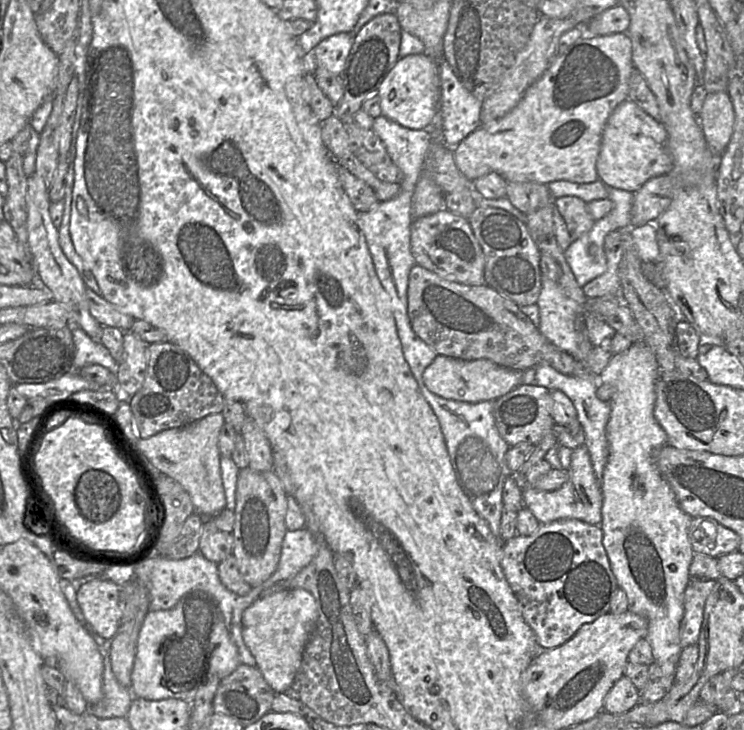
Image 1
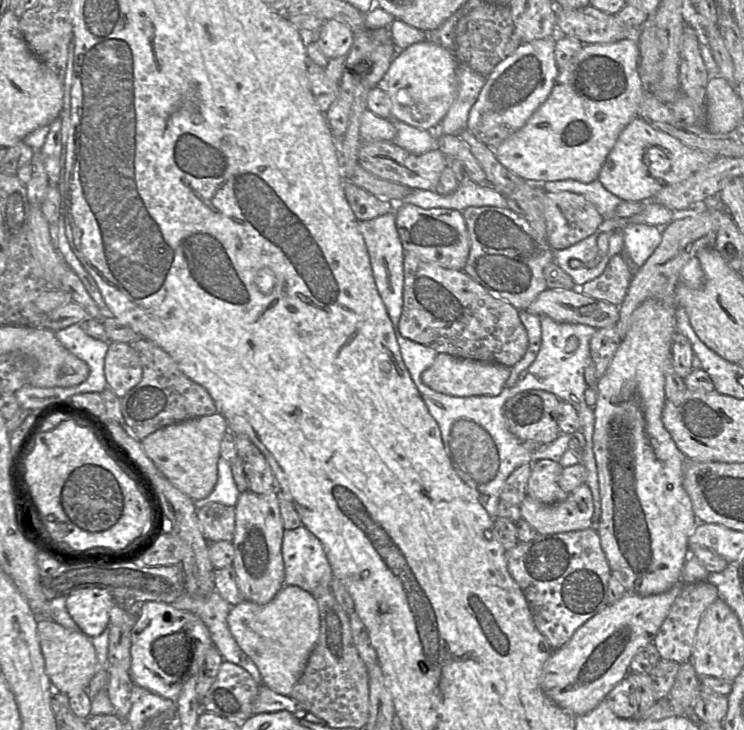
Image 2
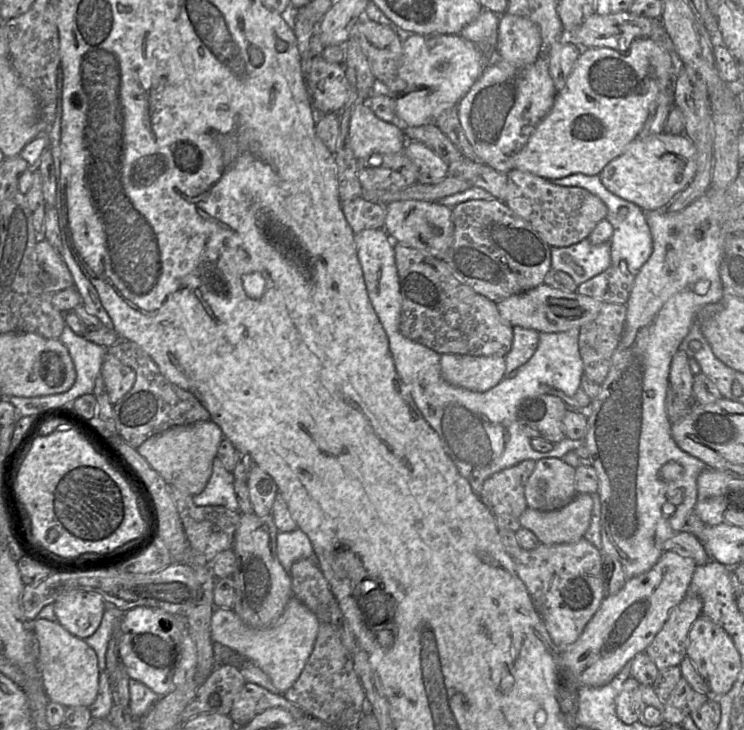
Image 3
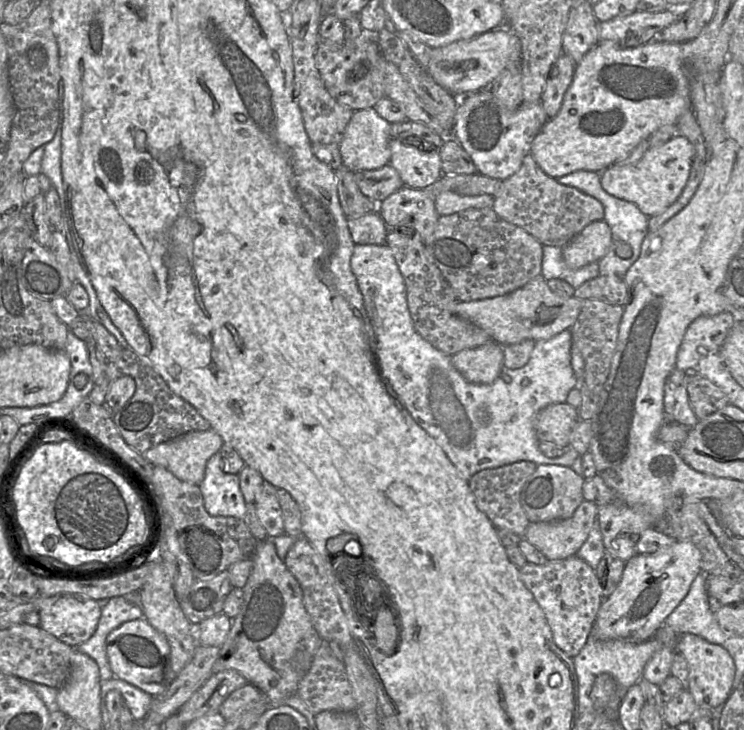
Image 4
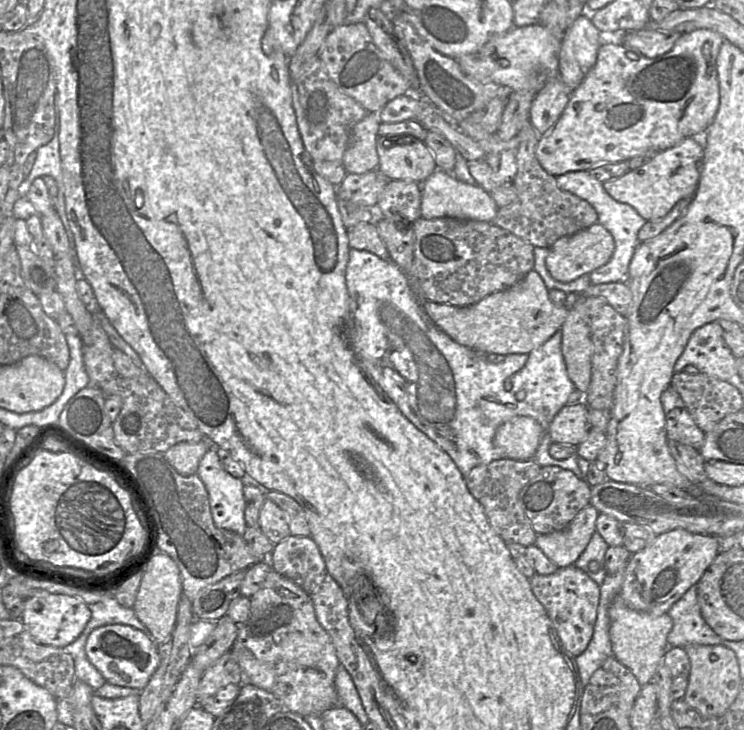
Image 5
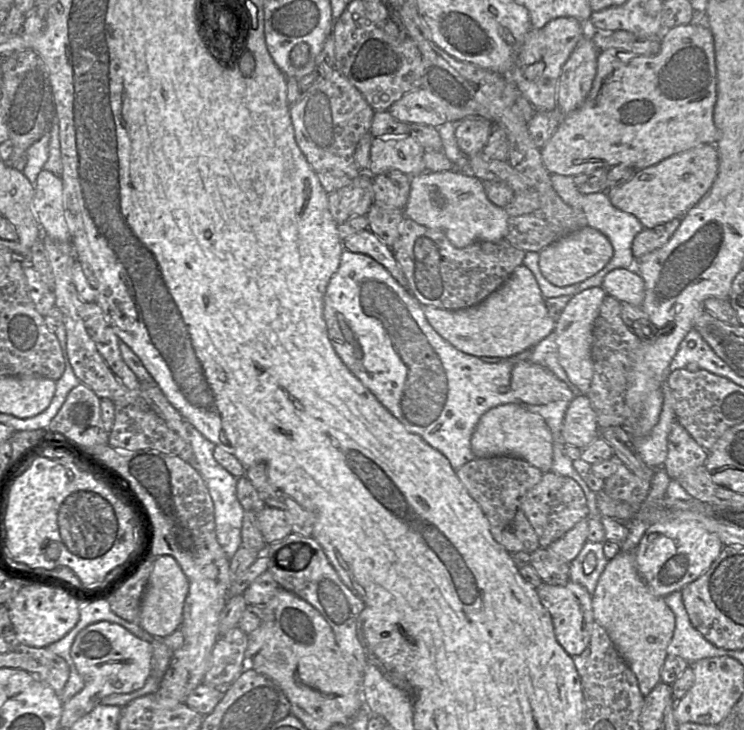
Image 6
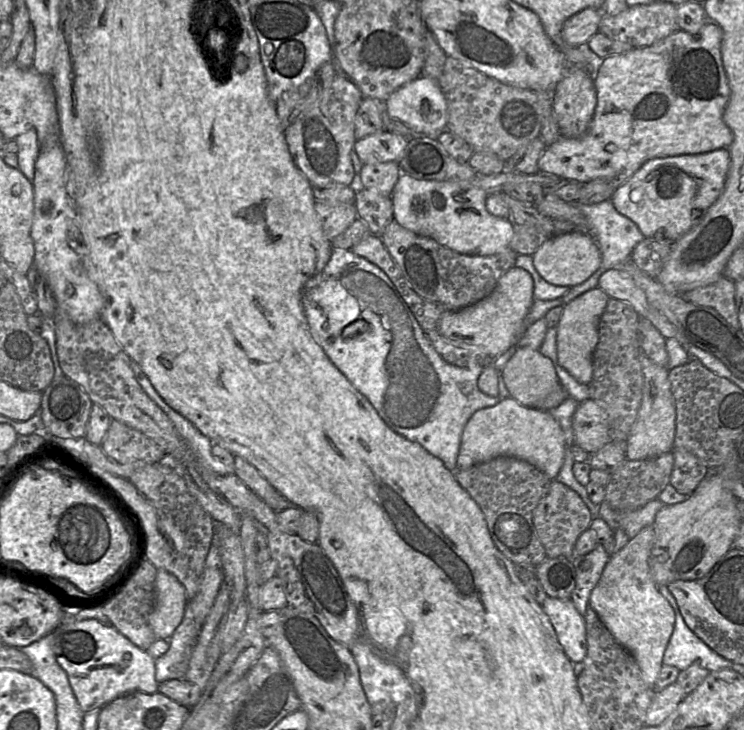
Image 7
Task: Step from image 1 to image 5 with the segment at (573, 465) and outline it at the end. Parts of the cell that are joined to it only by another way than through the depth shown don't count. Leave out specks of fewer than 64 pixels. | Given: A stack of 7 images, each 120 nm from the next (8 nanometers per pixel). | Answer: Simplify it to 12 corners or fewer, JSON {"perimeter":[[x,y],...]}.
{"perimeter":[[588,504],[536,545],[558,568],[574,565],[596,531]]}

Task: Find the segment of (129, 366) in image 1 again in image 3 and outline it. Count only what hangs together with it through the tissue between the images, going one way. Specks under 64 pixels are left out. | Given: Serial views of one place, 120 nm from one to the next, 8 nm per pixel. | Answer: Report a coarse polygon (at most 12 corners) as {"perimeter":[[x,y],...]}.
{"perimeter":[[107,354],[101,375],[113,405],[132,388],[135,371]]}

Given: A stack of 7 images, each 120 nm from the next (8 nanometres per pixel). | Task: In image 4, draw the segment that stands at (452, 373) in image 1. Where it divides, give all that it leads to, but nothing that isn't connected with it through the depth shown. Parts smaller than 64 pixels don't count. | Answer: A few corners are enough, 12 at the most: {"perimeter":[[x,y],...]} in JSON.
{"perimeter":[[490,341],[452,355],[468,382],[501,375],[503,346]]}

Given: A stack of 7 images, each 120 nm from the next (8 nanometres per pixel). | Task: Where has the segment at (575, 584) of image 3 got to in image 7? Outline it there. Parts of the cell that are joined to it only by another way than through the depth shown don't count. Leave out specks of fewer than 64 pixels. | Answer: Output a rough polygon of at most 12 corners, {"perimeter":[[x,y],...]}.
{"perimeter":[[571,599],[542,609],[572,663],[587,654],[586,625]]}

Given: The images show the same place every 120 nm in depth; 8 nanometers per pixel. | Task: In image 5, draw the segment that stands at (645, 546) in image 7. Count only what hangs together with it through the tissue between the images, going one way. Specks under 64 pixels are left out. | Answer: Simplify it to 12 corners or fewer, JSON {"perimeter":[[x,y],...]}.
{"perimeter":[[609,607],[613,656],[641,686],[667,651],[668,613]]}

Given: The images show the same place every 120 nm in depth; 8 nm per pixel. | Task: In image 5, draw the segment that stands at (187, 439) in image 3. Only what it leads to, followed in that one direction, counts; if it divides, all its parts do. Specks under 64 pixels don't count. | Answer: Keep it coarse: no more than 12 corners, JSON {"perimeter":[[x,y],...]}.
{"perimeter":[[206,438],[180,442],[163,455],[179,474],[197,472],[211,446]]}

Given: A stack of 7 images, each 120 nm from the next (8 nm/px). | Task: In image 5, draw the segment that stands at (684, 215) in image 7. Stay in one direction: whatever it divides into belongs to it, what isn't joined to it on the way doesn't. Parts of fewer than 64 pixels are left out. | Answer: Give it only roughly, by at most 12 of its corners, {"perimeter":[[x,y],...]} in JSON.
{"perimeter":[[700,135],[603,183],[646,221],[699,184]]}

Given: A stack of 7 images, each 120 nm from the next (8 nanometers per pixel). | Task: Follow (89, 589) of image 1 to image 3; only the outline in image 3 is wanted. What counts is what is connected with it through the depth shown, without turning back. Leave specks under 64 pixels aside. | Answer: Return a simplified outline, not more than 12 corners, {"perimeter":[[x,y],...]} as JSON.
{"perimeter":[[66,593],[53,606],[56,621],[83,640],[97,631],[103,597]]}

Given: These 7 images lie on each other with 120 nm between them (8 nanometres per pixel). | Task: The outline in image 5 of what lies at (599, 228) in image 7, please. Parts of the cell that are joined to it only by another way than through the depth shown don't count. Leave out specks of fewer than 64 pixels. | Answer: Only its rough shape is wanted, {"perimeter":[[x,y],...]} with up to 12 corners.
{"perimeter":[[589,171],[556,176],[557,186],[587,201],[615,242],[591,285],[627,282],[646,220],[614,200]]}

